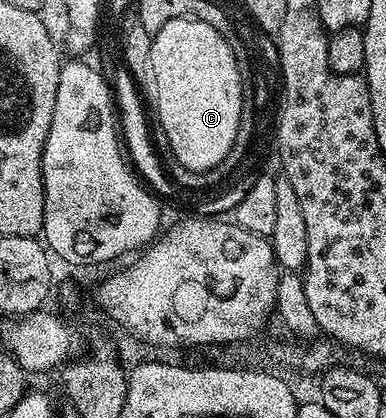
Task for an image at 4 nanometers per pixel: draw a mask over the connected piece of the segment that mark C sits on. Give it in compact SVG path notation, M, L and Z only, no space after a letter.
M192 16L167 22L152 38L149 72L157 95L156 123L161 124L178 164L188 172L211 170L227 158L243 114L235 54L215 26Z

